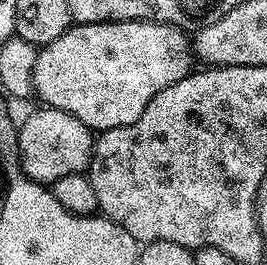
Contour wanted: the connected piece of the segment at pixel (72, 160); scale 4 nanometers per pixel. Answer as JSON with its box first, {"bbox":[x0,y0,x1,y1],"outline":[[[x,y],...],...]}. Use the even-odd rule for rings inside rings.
{"bbox":[17,107,95,183],"outline":[[[38,107],[38,110],[17,126],[18,161],[27,178],[39,183],[52,183],[64,179],[64,175],[86,173],[90,157],[94,153],[95,134],[76,115],[68,115],[59,109]]]}

